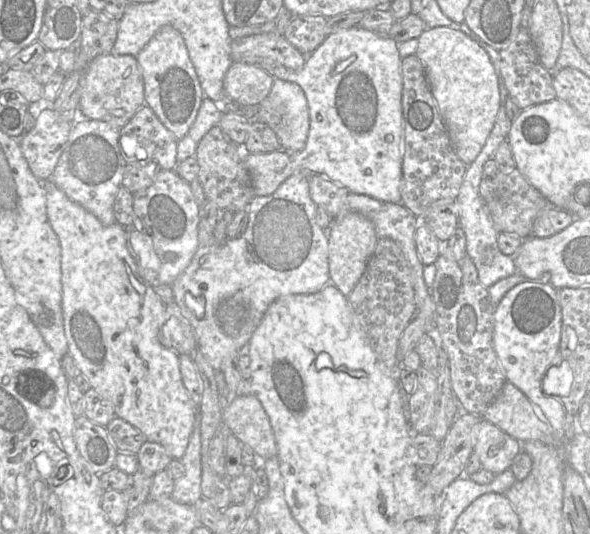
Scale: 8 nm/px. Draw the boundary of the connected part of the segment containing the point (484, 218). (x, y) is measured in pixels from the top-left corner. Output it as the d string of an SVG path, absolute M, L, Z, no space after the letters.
M461 23L460 31L469 36L472 40L478 43L488 54L498 78L498 85L500 91L500 107L494 123L494 126L477 158L466 167L466 173L457 198L455 199L458 208L459 226L463 229L466 235L466 253L471 258L478 270L479 283L485 287L490 287L497 281L514 275L518 272L513 256L503 254L498 247L499 231L492 222L486 205L480 195L480 182L484 177L484 164L485 162L494 157L496 150L501 143L507 141L508 133L511 128L511 123L506 115L505 104L508 99L508 91L505 87L504 79L500 71L500 52L487 44L483 39L476 35L468 25Z

